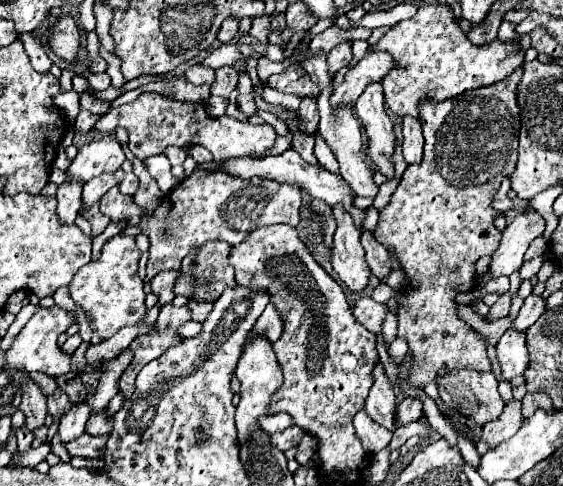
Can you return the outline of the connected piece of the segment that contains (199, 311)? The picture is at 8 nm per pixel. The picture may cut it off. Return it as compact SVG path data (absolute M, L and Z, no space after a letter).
M189 301L187 303L187 307L191 307L189 311L191 311L191 319L193 321L203 321L203 317L211 311L211 303L209 301Z

